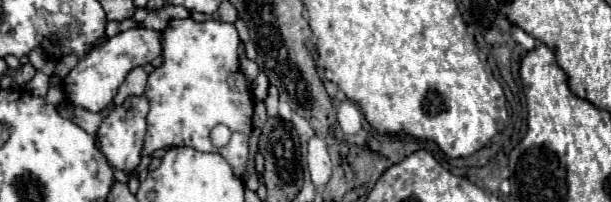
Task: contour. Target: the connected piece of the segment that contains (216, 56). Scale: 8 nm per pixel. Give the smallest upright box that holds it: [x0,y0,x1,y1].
[141,17,253,179]

